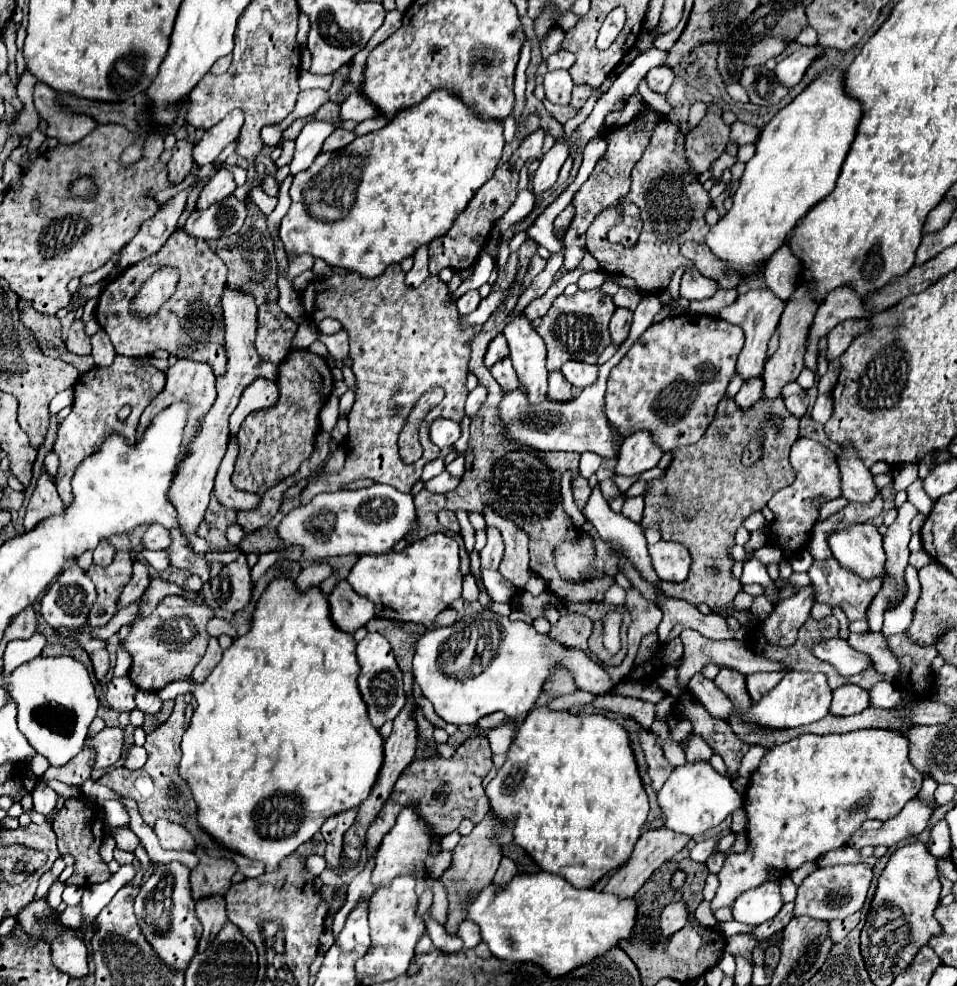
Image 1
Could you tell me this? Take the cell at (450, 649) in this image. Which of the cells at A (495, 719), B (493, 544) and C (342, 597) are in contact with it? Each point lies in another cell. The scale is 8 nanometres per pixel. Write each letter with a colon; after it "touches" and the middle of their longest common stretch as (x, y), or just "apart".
A: touches (491, 713)
B: apart
C: apart

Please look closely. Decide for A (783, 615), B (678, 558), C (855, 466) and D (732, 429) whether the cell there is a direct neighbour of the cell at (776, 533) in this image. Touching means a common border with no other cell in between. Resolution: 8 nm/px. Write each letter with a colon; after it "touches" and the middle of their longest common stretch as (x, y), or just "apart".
A: apart
B: apart
C: touches (839, 473)
D: touches (791, 468)

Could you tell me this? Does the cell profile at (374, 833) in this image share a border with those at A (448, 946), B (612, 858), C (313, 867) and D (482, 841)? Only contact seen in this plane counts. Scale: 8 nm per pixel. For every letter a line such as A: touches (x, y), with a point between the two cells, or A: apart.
A: apart
B: touches (487, 798)
C: apart
D: touches (482, 818)

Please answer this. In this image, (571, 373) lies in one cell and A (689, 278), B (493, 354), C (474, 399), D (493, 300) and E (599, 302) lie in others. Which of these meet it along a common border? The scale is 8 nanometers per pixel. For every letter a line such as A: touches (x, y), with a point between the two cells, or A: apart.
A: apart
B: apart
C: apart
D: apart
E: touches (579, 360)

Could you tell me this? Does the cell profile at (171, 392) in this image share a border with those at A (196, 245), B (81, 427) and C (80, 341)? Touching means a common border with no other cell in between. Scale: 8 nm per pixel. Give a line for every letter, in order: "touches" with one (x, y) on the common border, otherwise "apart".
A: touches (200, 361)
B: touches (149, 403)
C: apart

